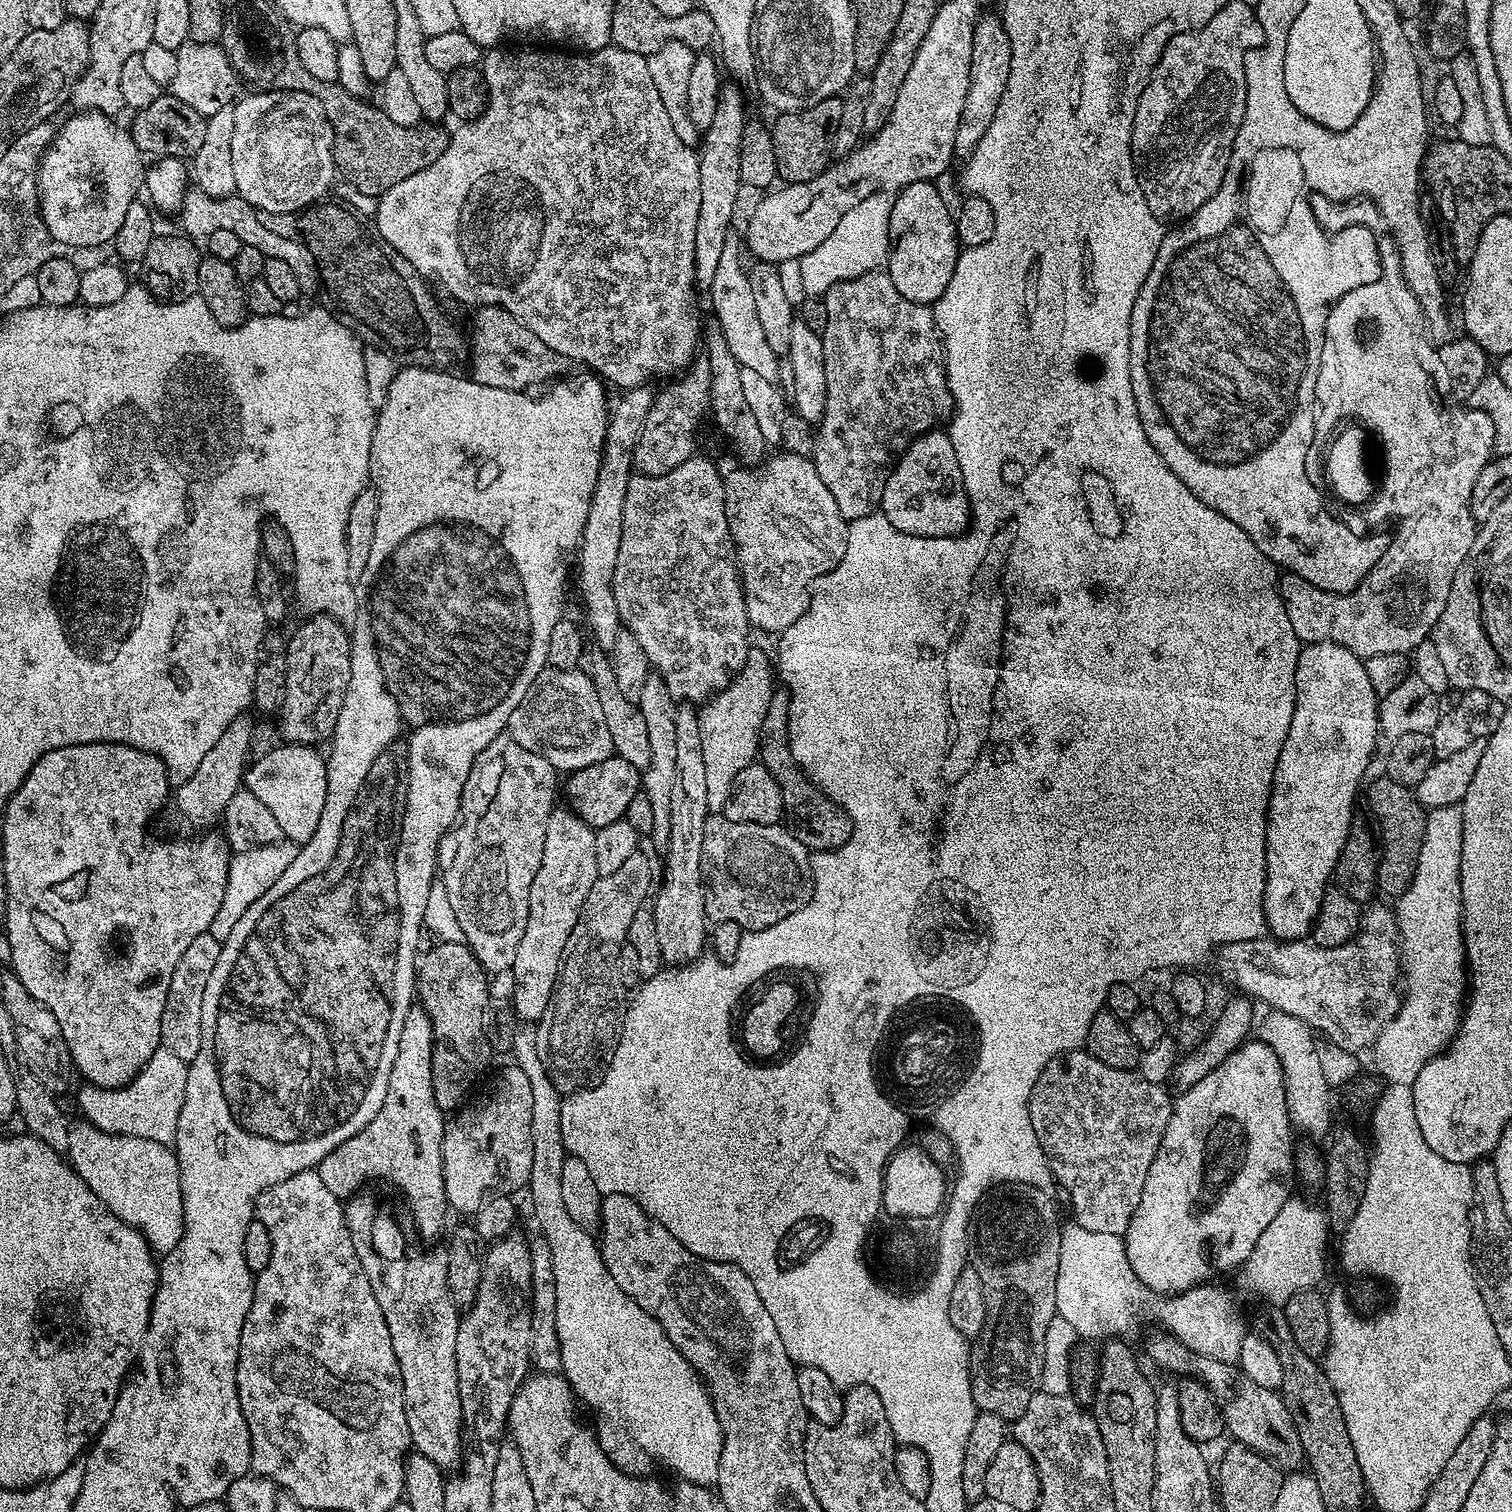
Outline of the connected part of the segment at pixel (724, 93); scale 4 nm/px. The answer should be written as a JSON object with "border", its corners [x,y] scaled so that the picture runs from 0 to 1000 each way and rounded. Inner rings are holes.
{"border":[[[477,58],[472,81],[470,83],[470,86],[464,88],[464,95],[462,98],[464,136],[462,142],[462,150],[459,152],[459,184],[460,190],[463,192],[470,190],[476,173],[480,155],[485,151],[484,142],[487,140],[487,132],[489,131],[489,127],[491,128],[488,99],[491,95],[493,81],[491,62],[487,58]]]}

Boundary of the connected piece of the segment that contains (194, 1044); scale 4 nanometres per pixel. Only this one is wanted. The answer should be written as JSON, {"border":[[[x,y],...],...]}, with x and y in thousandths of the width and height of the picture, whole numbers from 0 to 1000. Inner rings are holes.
{"border":[[[140,616],[131,618],[126,626],[118,634],[115,644],[112,647],[112,655],[110,657],[110,665],[106,674],[106,690],[117,700],[127,702],[134,694],[134,657],[136,657],[136,649],[139,649],[139,642],[144,636],[146,622],[142,622]]]}

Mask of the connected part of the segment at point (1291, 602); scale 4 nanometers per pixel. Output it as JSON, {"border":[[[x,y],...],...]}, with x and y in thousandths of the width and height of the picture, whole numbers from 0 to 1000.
{"border":[[[963,269],[960,272],[947,272],[947,270],[944,270],[944,275],[947,275],[947,280],[950,280],[950,283],[952,283],[952,288],[950,288],[950,291],[944,291],[944,294],[937,294],[937,296],[934,296],[934,294],[929,294],[929,291],[921,291],[921,294],[917,294],[918,307],[920,310],[919,323],[926,327],[922,335],[923,341],[926,341],[926,345],[923,347],[923,353],[920,353],[918,362],[914,366],[914,369],[911,369],[909,374],[902,380],[901,385],[894,392],[878,392],[864,385],[864,382],[858,382],[858,380],[855,378],[849,378],[846,382],[847,395],[851,401],[853,414],[856,414],[856,419],[858,419],[858,422],[862,426],[882,425],[885,427],[890,427],[890,430],[893,430],[900,435],[909,433],[925,433],[925,431],[931,433],[936,430],[941,423],[946,421],[948,414],[951,411],[951,409],[954,409],[954,403],[956,403],[956,396],[959,392],[959,385],[962,385],[962,380],[964,380],[964,374],[972,370],[972,362],[975,360],[978,345],[974,341],[974,325],[975,319],[978,319],[978,313],[980,313],[980,311],[985,304],[987,304],[989,288],[988,287],[988,279],[985,279],[985,274],[973,269]]]}

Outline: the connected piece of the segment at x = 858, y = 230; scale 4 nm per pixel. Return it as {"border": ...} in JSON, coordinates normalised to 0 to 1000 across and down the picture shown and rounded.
{"border":[[[583,126],[570,131],[565,139],[557,142],[557,147],[552,149],[549,157],[536,168],[529,170],[529,188],[535,196],[544,196],[554,187],[567,184],[573,180],[584,178],[587,174],[587,153],[591,130]]]}

